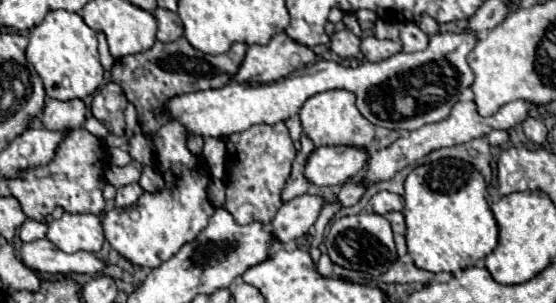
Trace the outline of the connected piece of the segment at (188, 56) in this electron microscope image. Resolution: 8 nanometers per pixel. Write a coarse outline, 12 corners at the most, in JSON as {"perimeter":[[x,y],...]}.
{"perimeter":[[186,38],[116,60],[110,80],[140,128],[170,120],[170,98],[226,86],[248,44],[212,56]]}

